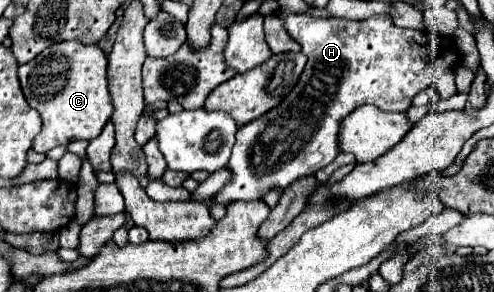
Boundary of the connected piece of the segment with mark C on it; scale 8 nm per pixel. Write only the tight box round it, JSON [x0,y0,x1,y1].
[18,41,114,153]

